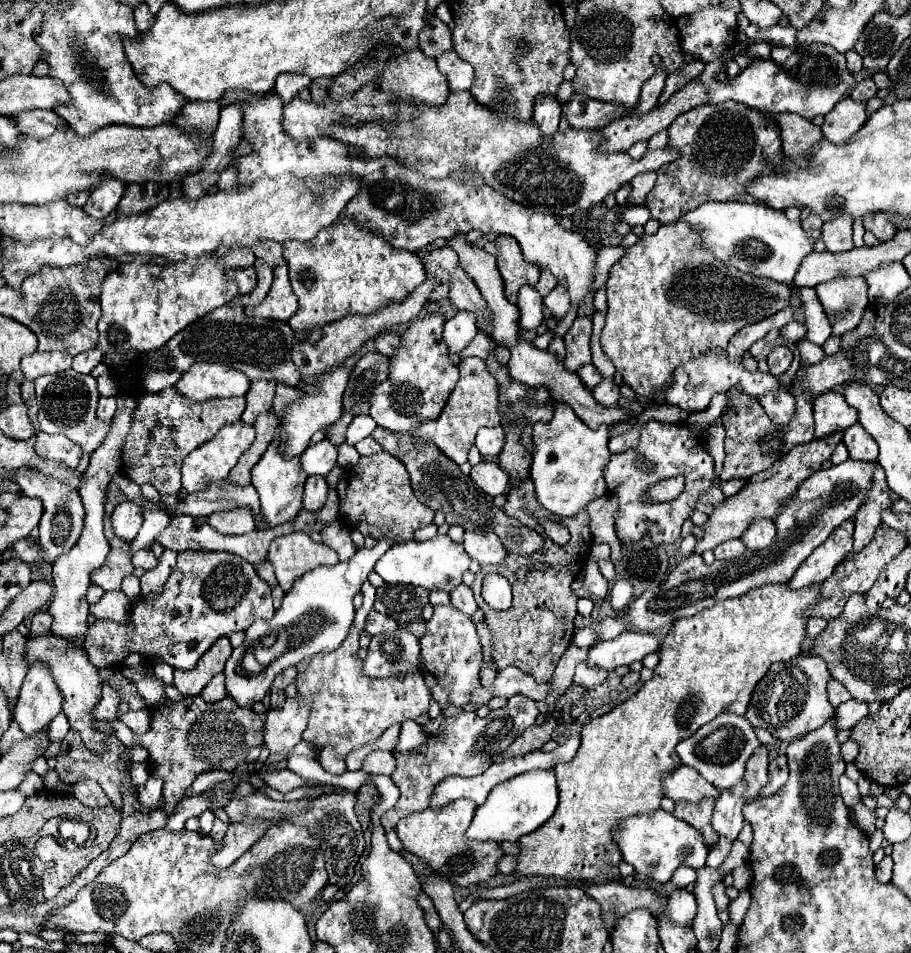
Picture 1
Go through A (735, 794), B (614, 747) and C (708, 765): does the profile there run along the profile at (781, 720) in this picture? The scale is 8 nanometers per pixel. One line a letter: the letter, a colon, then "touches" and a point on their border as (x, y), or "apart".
A: apart
B: touches (764, 675)
C: touches (748, 721)

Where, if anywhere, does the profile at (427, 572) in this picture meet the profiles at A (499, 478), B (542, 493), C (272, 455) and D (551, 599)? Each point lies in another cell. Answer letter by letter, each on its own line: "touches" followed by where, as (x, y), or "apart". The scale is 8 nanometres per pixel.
A: apart
B: apart
C: apart
D: touches (466, 551)

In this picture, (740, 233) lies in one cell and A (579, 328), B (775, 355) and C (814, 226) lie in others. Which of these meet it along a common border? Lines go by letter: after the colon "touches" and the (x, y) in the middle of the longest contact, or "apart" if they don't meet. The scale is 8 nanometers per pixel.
A: apart
B: apart
C: touches (806, 231)

